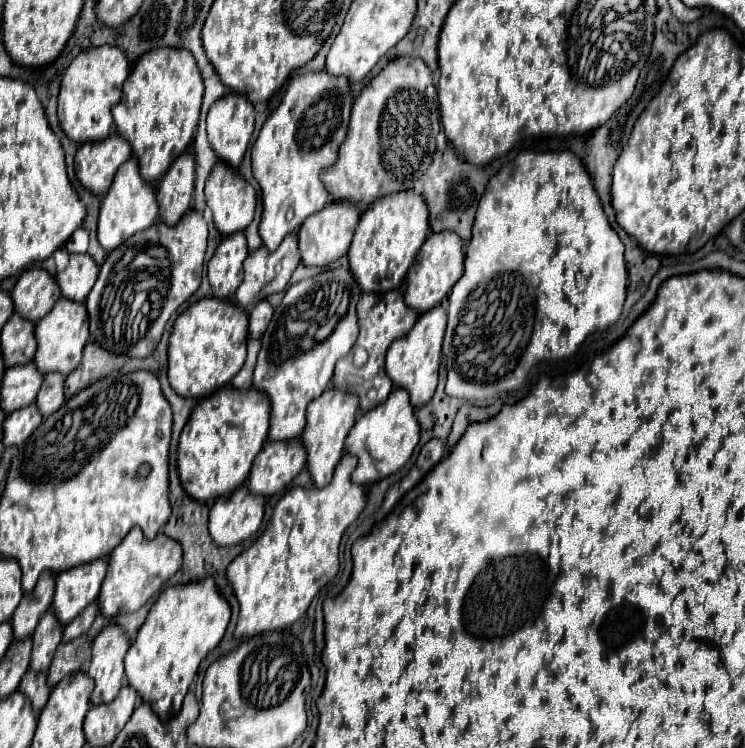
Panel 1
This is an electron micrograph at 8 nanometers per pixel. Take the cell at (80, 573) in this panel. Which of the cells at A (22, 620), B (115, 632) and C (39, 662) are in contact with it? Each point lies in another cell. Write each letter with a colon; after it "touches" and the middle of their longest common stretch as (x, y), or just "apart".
A: touches (53, 592)
B: apart
C: touches (56, 617)

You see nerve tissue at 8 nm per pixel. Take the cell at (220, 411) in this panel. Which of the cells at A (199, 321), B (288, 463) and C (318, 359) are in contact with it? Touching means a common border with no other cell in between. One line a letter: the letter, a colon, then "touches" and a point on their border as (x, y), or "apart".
A: touches (214, 392)
B: touches (253, 460)
C: touches (269, 406)

